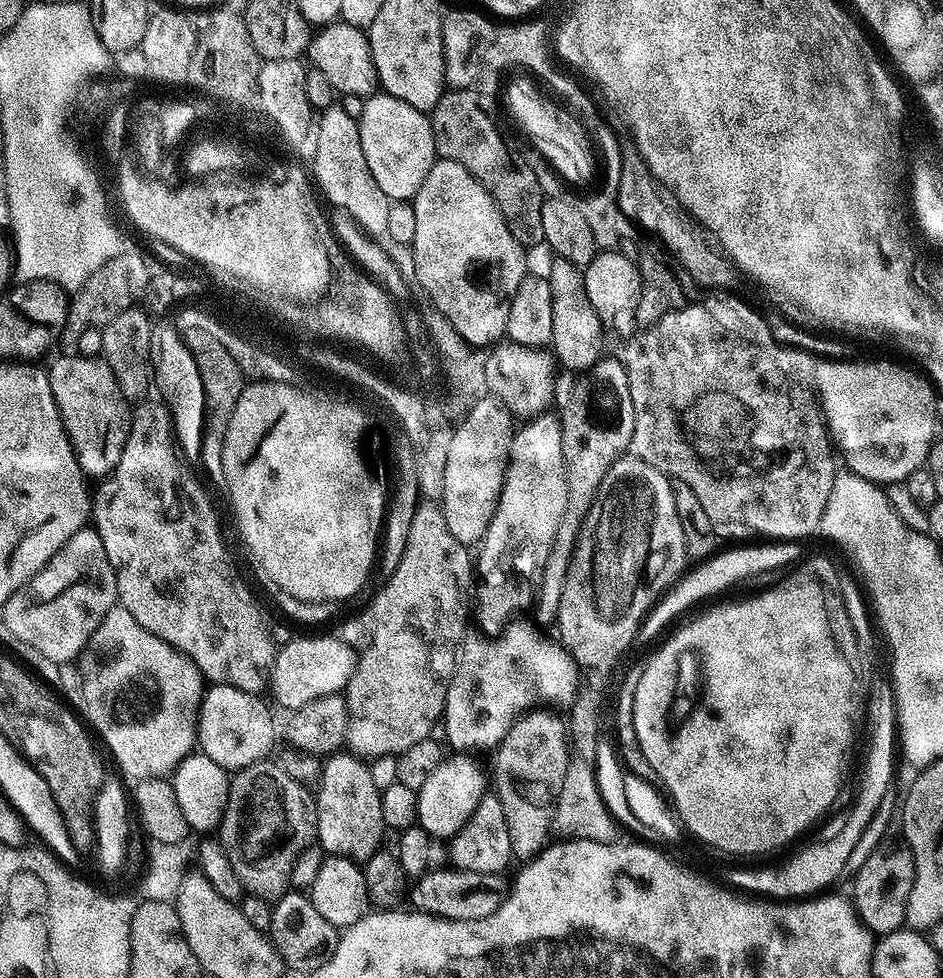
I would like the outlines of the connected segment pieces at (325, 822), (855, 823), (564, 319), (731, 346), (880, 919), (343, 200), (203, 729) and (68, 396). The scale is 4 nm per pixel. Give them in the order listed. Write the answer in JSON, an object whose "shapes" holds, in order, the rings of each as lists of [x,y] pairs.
{"shapes":[[[[341,750],[323,761],[320,782],[314,795],[316,798],[316,839],[327,855],[363,862],[369,860],[375,852],[381,851],[382,830],[384,829],[381,791],[381,788],[374,786],[374,778],[370,778],[368,764],[361,757]]],[[[876,667],[870,678],[868,688],[868,704],[866,712],[868,714],[868,746],[864,754],[864,762],[858,780],[858,794],[854,800],[854,806],[849,812],[842,828],[828,840],[810,844],[798,851],[794,856],[776,866],[766,866],[764,868],[748,868],[742,870],[736,868],[729,872],[727,883],[735,889],[755,894],[767,896],[774,900],[792,900],[804,898],[820,891],[823,891],[828,884],[837,877],[843,875],[843,868],[846,860],[851,855],[855,845],[857,845],[862,832],[868,826],[882,797],[894,777],[894,754],[896,755],[896,741],[898,738],[898,725],[896,723],[896,698],[895,689],[891,684],[891,679],[882,667]]],[[[559,258],[546,271],[546,279],[552,291],[554,302],[554,330],[552,331],[551,351],[561,369],[569,368],[575,374],[583,373],[601,359],[600,347],[604,344],[606,329],[598,318],[594,306],[590,306],[590,298],[586,298],[584,274],[570,262]]],[[[691,304],[662,317],[655,327],[637,331],[631,337],[633,340],[624,348],[622,363],[630,386],[630,402],[634,402],[635,424],[631,455],[654,466],[672,480],[686,482],[686,486],[694,490],[694,498],[702,502],[702,510],[706,510],[706,515],[716,525],[741,524],[744,528],[753,528],[754,531],[761,532],[764,535],[761,537],[771,538],[773,541],[803,541],[803,536],[815,533],[819,529],[838,471],[834,444],[830,439],[828,425],[824,423],[824,414],[820,411],[820,401],[816,395],[817,357],[800,348],[785,347],[778,343],[765,348],[751,345],[750,342],[744,342],[730,334],[727,323],[721,317],[719,320],[710,309],[703,308],[700,304]]],[[[886,836],[871,850],[866,862],[854,875],[850,899],[860,920],[877,937],[897,932],[902,926],[902,913],[908,901],[910,886],[914,886],[915,873],[914,854],[904,843],[903,837]]],[[[333,102],[329,108],[319,113],[318,123],[314,128],[314,144],[316,140],[316,180],[324,191],[324,196],[329,200],[329,205],[344,207],[353,217],[356,224],[364,230],[373,240],[380,242],[386,237],[386,221],[392,201],[374,182],[374,174],[370,174],[370,166],[366,166],[366,154],[362,154],[362,138],[357,120],[350,118],[346,110],[340,108],[339,103]]],[[[212,684],[205,691],[200,703],[200,716],[196,719],[199,751],[218,762],[218,766],[222,766],[229,774],[240,772],[246,766],[265,759],[276,736],[278,740],[278,724],[276,728],[272,712],[268,709],[269,701],[264,701],[264,698],[263,695],[225,684]]],[[[71,355],[60,356],[52,365],[47,365],[50,394],[54,396],[81,471],[88,478],[103,478],[115,470],[118,458],[122,458],[122,446],[126,446],[128,437],[130,404],[114,378],[114,370],[100,356]]]]}

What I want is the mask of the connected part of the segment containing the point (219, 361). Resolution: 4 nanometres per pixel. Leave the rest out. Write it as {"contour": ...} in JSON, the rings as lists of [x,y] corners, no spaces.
{"contour":[[[188,332],[188,339],[184,344],[198,366],[202,388],[205,391],[204,432],[201,434],[201,452],[198,460],[200,464],[204,463],[205,470],[216,479],[216,482],[220,482],[224,479],[222,446],[226,430],[230,426],[230,414],[234,414],[234,406],[238,406],[238,398],[242,394],[246,380],[241,378],[236,364],[232,363],[232,358],[224,352],[213,336],[204,336],[204,332]]]}

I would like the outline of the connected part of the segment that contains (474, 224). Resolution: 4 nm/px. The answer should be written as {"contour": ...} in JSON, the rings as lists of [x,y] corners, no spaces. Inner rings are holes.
{"contour":[[[437,159],[432,165],[430,174],[426,174],[426,182],[422,182],[422,186],[418,190],[418,194],[413,196],[410,203],[414,206],[415,233],[414,242],[410,245],[412,252],[412,268],[416,271],[416,280],[420,283],[420,288],[425,292],[427,299],[431,304],[436,306],[450,320],[452,326],[462,338],[466,340],[473,349],[487,349],[489,346],[495,345],[497,342],[503,341],[506,336],[506,322],[510,318],[510,302],[512,296],[518,290],[518,286],[522,282],[522,278],[529,275],[528,260],[526,250],[514,238],[514,234],[510,234],[510,230],[506,226],[506,222],[502,218],[502,214],[498,210],[498,206],[494,202],[494,198],[490,198],[488,191],[482,187],[474,178],[474,174],[470,174],[470,170],[466,170],[466,166],[462,166],[453,160]]]}

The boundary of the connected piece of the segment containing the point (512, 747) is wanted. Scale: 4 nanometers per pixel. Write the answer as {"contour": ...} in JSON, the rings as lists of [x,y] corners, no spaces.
{"contour":[[[548,710],[524,713],[519,720],[512,723],[508,733],[494,749],[494,795],[502,802],[502,814],[506,814],[512,857],[520,862],[539,856],[549,843],[548,831],[551,833],[554,828],[556,803],[570,763],[566,724],[556,716],[559,715]]]}

